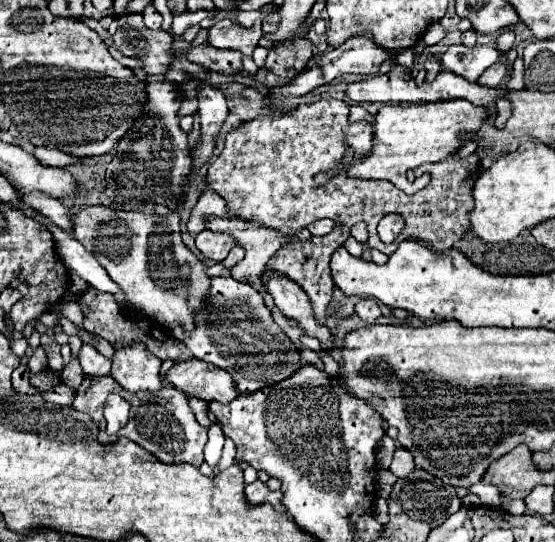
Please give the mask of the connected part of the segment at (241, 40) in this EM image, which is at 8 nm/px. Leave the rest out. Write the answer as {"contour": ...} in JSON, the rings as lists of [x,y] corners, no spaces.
{"contour":[[[220,19],[208,29],[208,43],[218,49],[234,49],[242,55],[252,55],[252,51],[258,47],[258,41],[262,39],[262,27],[260,23],[254,23],[252,27],[242,27],[238,23],[232,23],[228,19]]]}

